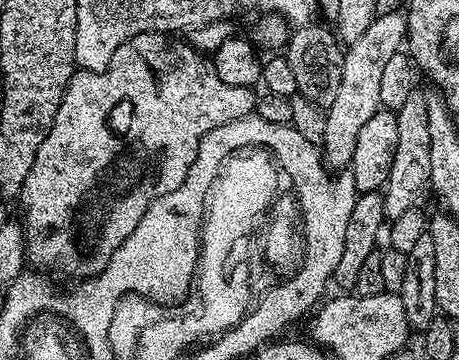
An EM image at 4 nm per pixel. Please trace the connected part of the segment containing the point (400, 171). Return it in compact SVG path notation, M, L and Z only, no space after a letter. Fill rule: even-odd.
M423 91L410 94L409 100L395 112L398 118L398 150L394 150L394 166L384 184L385 214L389 221L399 218L406 210L417 207L430 188L430 125L426 122L426 96Z

